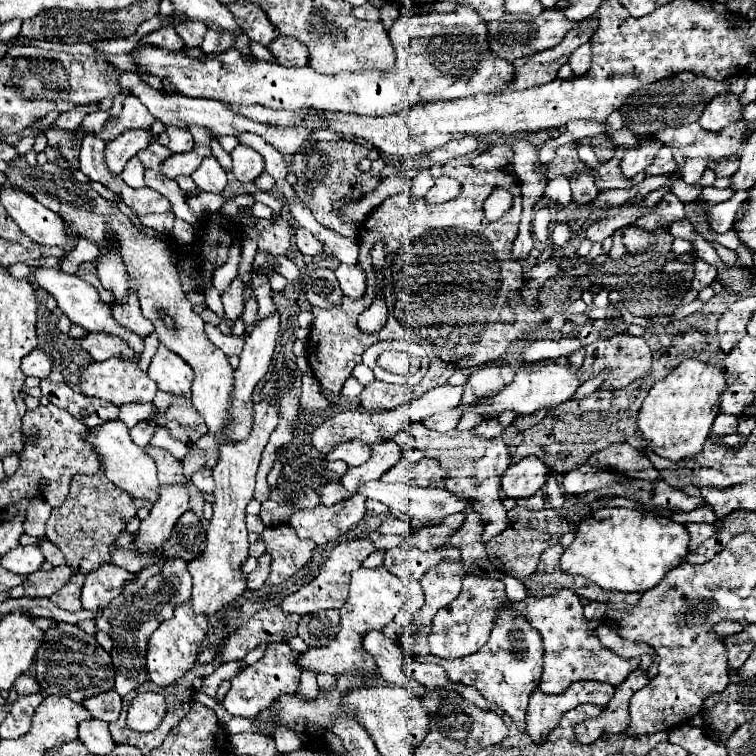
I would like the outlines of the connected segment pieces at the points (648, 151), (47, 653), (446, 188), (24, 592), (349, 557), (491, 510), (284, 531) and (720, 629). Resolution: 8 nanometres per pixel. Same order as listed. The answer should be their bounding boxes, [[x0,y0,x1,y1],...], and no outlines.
[[619,144,663,178],[35,622,115,702],[427,176,461,204],[11,566,73,598],[281,538,379,614],[405,423,513,544],[261,524,317,586],[711,620,743,638]]

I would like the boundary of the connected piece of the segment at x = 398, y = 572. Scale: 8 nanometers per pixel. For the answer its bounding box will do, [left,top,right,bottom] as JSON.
[383,546,461,600]

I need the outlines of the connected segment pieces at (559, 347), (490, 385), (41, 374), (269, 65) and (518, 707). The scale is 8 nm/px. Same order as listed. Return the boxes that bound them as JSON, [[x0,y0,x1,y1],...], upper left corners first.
[[523,338,583,364],[461,366,505,406],[21,350,51,378],[131,8,515,116],[413,612,543,718]]

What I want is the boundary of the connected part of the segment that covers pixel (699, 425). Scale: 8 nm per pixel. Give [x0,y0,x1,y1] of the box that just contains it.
[637,360,725,462]

